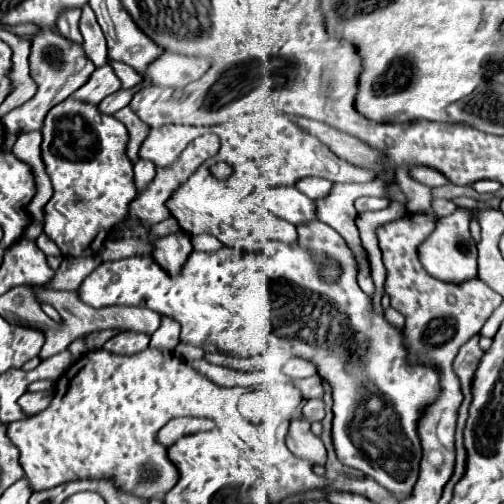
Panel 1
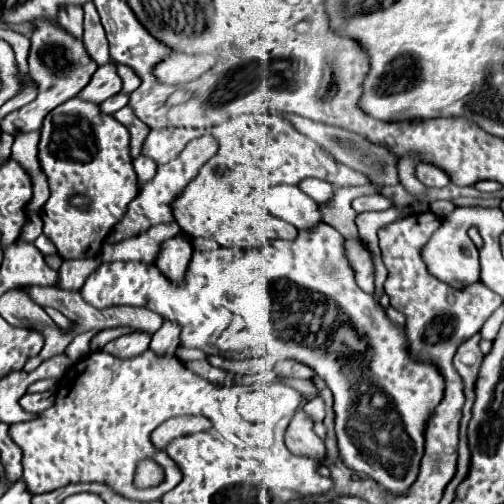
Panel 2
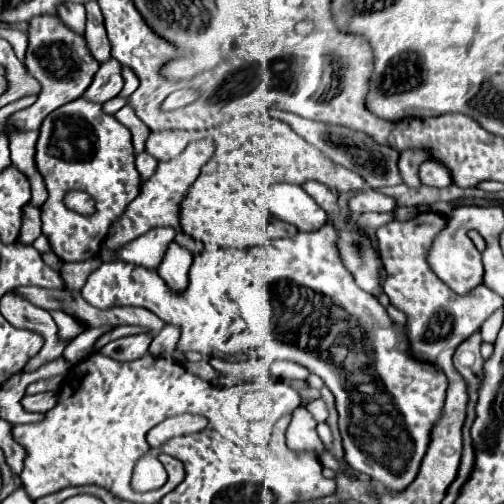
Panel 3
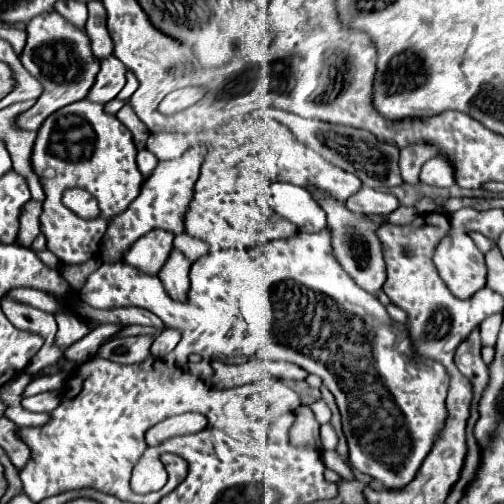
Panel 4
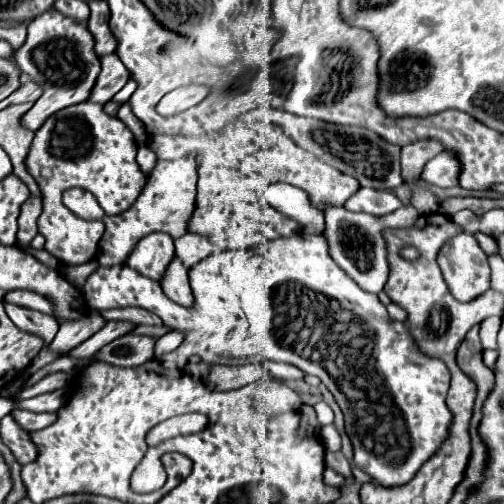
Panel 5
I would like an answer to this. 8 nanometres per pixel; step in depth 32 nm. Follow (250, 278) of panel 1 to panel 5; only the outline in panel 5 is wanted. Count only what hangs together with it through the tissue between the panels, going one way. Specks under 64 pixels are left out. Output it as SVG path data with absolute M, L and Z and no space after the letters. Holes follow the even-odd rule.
M294 234L290 238L278 238L278 240L272 240L272 242L266 242L254 250L248 250L248 252L234 252L234 250L224 250L224 252L214 252L210 254L208 258L200 260L198 264L194 264L190 268L190 286L192 286L192 296L194 296L194 304L192 306L180 306L176 302L172 302L158 280L152 280L152 278L146 278L142 276L140 272L132 270L130 266L126 264L118 264L118 266L100 266L96 272L90 274L90 278L86 280L84 288L80 290L82 292L82 298L84 302L94 308L94 310L108 310L108 308L124 308L124 306L138 306L138 308L146 308L150 312L154 312L156 316L162 318L164 326L168 328L178 328L184 332L184 342L170 354L164 354L160 356L158 360L170 368L170 366L176 366L178 370L182 370L188 362L188 358L192 354L198 354L204 362L208 364L242 364L250 358L268 358L270 350L274 352L272 358L274 360L282 360L282 362L288 362L288 364L294 364L298 366L300 370L304 370L306 374L316 374L322 384L334 394L342 414L344 414L344 426L346 426L346 434L352 442L352 450L354 450L354 464L370 474L376 482L380 482L382 486L386 488L392 488L392 486L402 486L406 482L410 482L416 472L420 470L420 466L432 456L432 452L436 452L436 448L440 446L440 442L446 438L446 432L448 432L448 426L452 422L452 414L448 410L448 406L444 404L446 400L446 392L448 392L448 386L450 386L450 372L448 368L442 364L442 360L436 360L436 358L430 358L430 356L424 356L418 352L406 324L402 322L394 322L388 312L386 312L386 306L378 300L376 294L370 294L370 292L364 292L356 282L352 282L352 278L332 260L330 252L328 252L328 238L324 234Z

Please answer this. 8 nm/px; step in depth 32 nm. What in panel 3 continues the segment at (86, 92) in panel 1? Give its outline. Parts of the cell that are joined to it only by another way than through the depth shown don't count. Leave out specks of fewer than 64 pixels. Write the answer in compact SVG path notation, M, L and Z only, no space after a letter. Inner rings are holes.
M96 72L92 84L86 88L82 98L102 104L102 102L110 100L112 96L116 96L122 90L122 84L124 84L124 80L120 74L98 74Z

